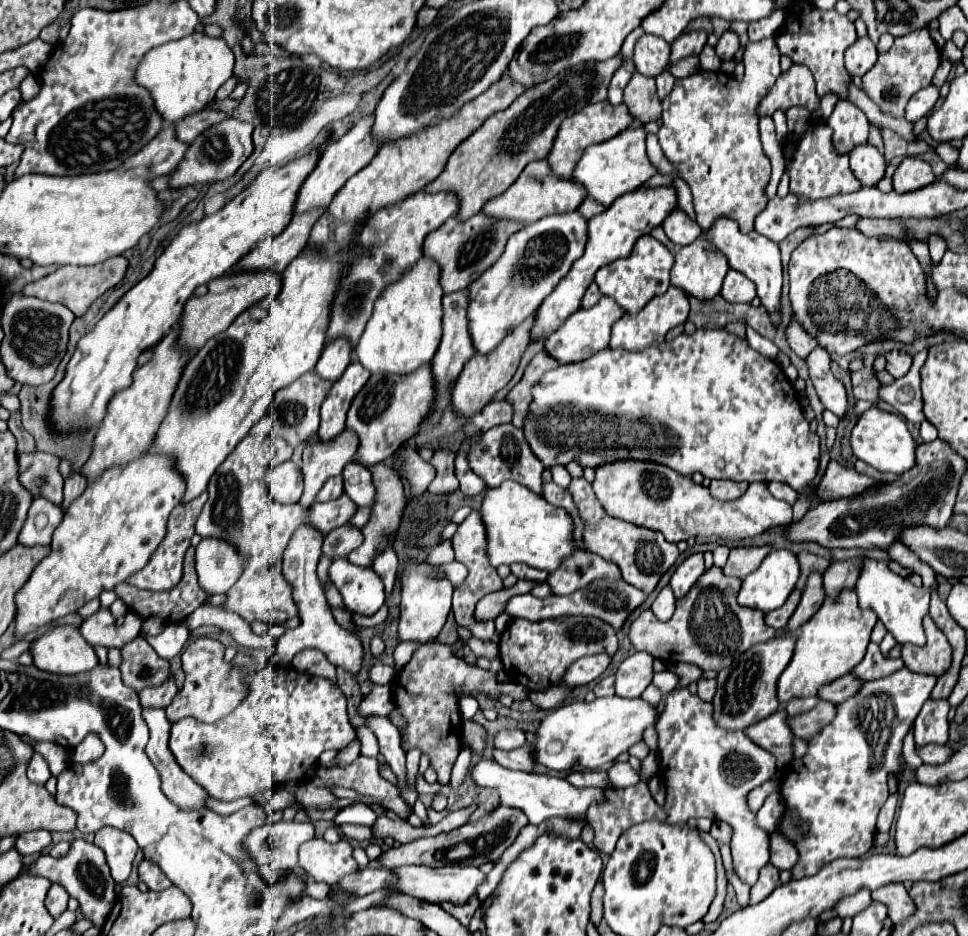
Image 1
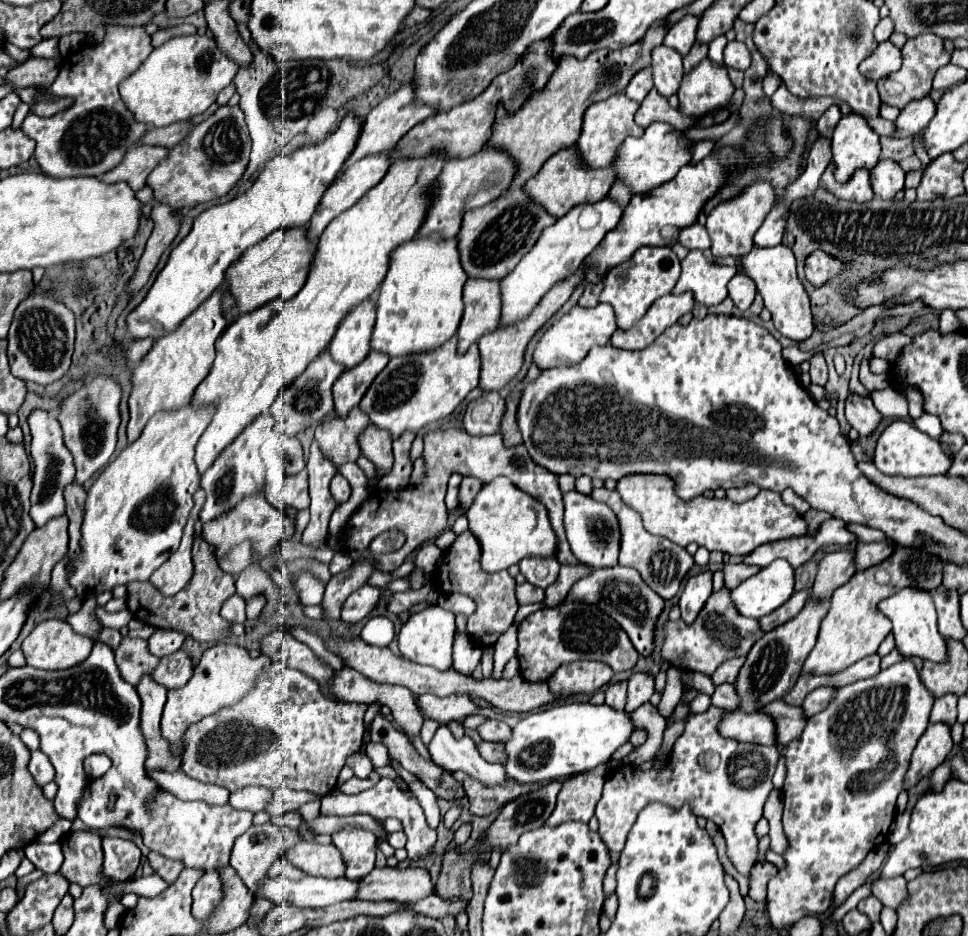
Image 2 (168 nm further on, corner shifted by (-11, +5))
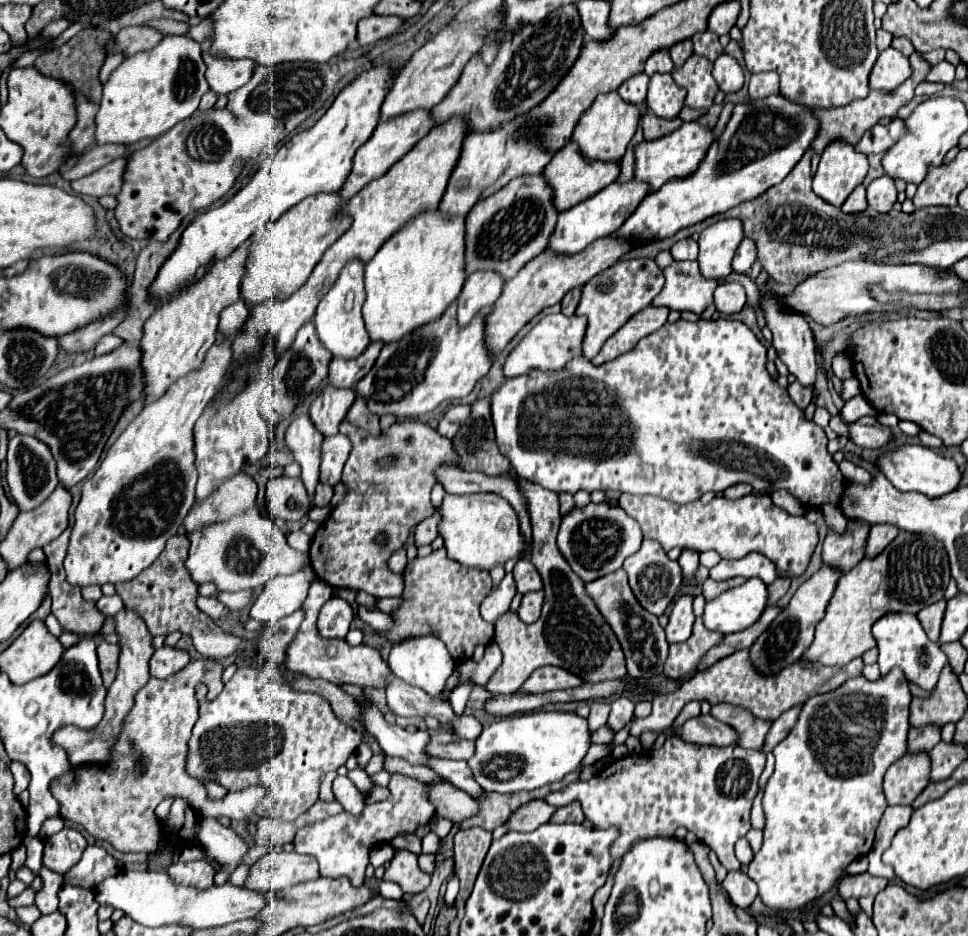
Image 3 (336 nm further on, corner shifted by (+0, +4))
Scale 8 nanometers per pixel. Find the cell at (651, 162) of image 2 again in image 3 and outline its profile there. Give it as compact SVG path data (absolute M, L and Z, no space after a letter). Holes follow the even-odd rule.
M683 123L677 131L659 137L657 141L641 141L635 145L635 181L647 183L651 191L657 191L663 183L673 177L687 177L691 175L701 159L705 157L709 145L713 143L713 131L699 123Z

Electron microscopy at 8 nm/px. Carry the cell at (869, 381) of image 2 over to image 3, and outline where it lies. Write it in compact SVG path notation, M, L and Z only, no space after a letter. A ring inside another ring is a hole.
M839 353L835 359L833 359L833 371L839 379L849 379L853 377L853 363L851 359L845 355L845 353Z

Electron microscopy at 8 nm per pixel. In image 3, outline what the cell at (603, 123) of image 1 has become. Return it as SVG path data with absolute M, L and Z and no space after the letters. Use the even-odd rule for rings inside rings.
M617 91L607 93L605 97L599 95L597 101L593 101L593 109L589 109L589 113L585 113L585 117L581 117L581 121L577 123L577 129L573 131L573 141L591 161L619 161L637 131L639 119L639 107L623 101Z

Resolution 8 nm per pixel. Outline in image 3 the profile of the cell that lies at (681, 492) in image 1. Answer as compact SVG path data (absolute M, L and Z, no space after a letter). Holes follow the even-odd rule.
M621 493L619 505L629 517L633 517L641 525L643 537L659 541L665 551L671 551L673 547L691 549L697 553L713 549L723 559L745 557L747 553L757 551L777 565L779 577L801 575L809 565L809 559L817 545L815 523L805 521L805 517L793 517L785 509L773 505L767 493L751 493L737 501L715 497L707 505L695 501L691 503L691 507L673 505L671 501L653 495L635 497L629 493Z

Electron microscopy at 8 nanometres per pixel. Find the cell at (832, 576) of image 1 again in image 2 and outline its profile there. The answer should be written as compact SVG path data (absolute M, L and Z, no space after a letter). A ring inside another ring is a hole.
M890 538L882 540L882 542L872 542L872 544L860 542L856 546L856 568L866 570L870 566L876 566L876 564L884 562L886 558L890 558L894 550L896 550L896 542Z

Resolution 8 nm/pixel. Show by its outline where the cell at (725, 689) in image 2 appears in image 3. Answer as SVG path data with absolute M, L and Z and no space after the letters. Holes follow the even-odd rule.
M711 705L711 715L721 721L731 725L737 735L739 747L745 749L763 749L765 733L771 729L771 721L761 721L759 717L753 717L747 709L741 709L739 705Z

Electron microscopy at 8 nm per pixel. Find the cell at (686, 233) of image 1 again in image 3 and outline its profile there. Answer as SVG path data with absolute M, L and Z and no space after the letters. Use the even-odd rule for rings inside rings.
M681 239L671 247L671 255L675 261L685 261L685 259L697 259L699 247L697 241L693 239Z

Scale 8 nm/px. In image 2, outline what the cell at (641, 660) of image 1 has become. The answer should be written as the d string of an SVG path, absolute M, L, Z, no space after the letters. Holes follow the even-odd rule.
M646 672L634 674L628 680L628 700L626 700L626 708L624 710L626 712L634 712L642 704L646 704L652 694L654 694L654 678L650 674L646 674Z

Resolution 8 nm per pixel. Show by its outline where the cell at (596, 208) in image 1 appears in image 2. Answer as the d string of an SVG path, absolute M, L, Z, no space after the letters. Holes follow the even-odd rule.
M620 180L620 182L614 182L614 186L612 186L612 190L610 190L610 194L608 194L608 196L616 198L616 202L618 202L618 204L626 206L634 194L632 194L632 190L630 190L630 188L626 188L626 184Z

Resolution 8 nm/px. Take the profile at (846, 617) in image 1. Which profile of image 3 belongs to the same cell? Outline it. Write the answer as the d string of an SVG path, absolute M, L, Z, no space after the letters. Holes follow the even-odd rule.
M899 531L881 557L865 557L851 571L839 577L827 611L815 627L815 639L803 655L805 661L847 665L853 657L861 657L867 649L875 647L871 627L881 615L889 611L919 613L923 607L943 599L949 579L947 551L941 541L923 533Z

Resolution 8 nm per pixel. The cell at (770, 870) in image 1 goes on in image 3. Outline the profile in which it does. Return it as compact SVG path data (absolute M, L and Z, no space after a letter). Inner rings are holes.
M741 869L729 871L723 881L723 887L727 889L731 901L743 909L747 909L753 903L753 899L757 897L757 883Z

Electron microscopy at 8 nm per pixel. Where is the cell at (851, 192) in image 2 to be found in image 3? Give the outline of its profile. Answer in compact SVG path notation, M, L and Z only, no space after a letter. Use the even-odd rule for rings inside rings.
M857 185L857 189L853 189L853 193L845 199L843 207L841 207L845 213L859 213L859 211L865 211L867 209L867 199L865 199L865 187L863 185Z

